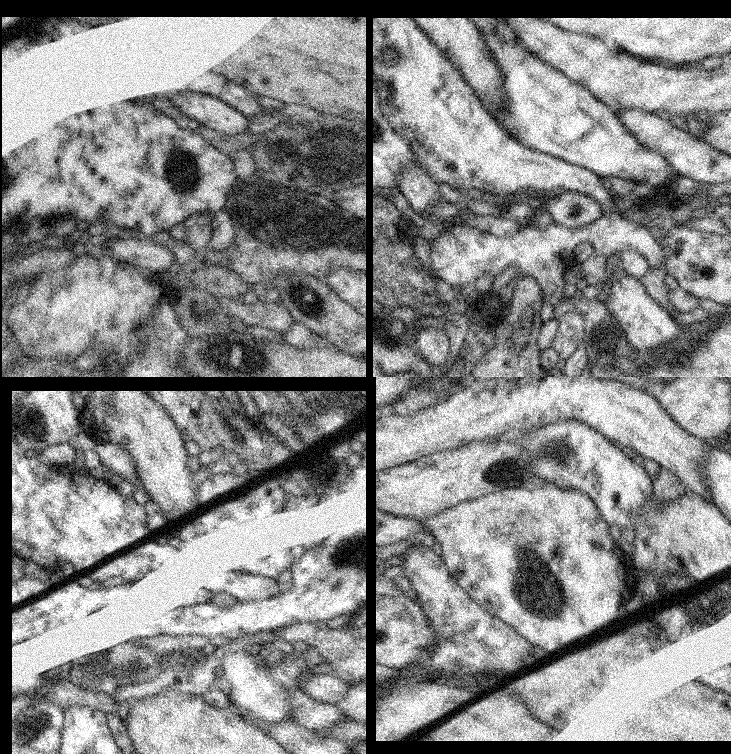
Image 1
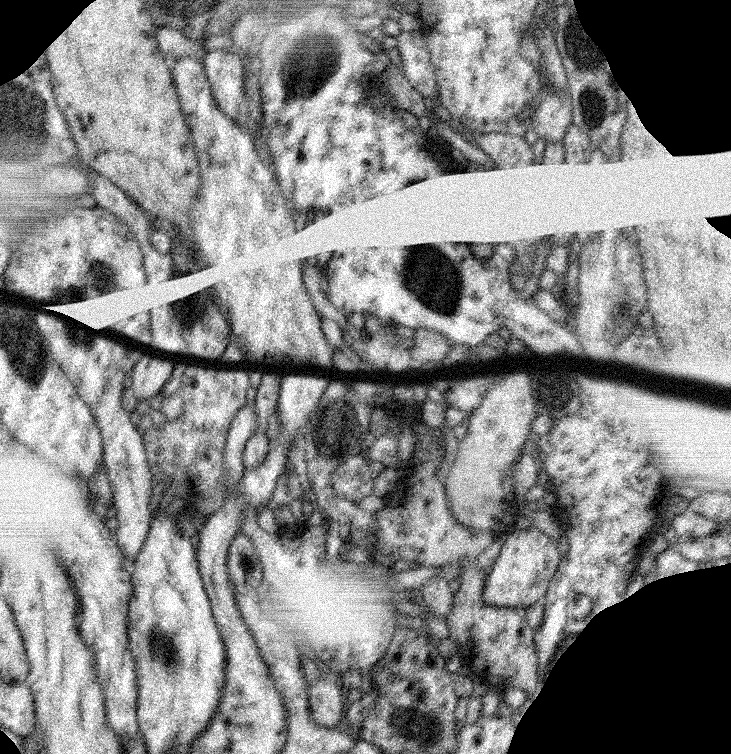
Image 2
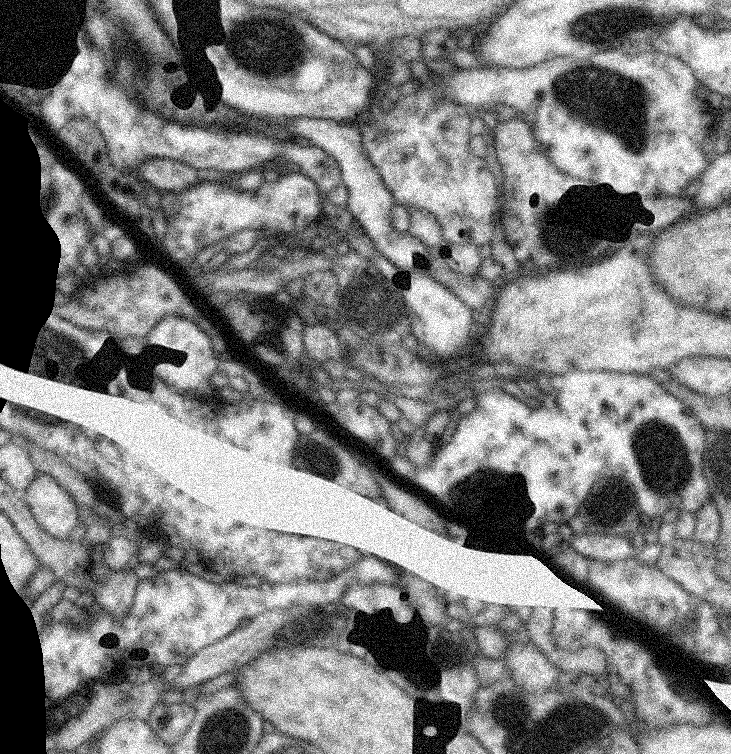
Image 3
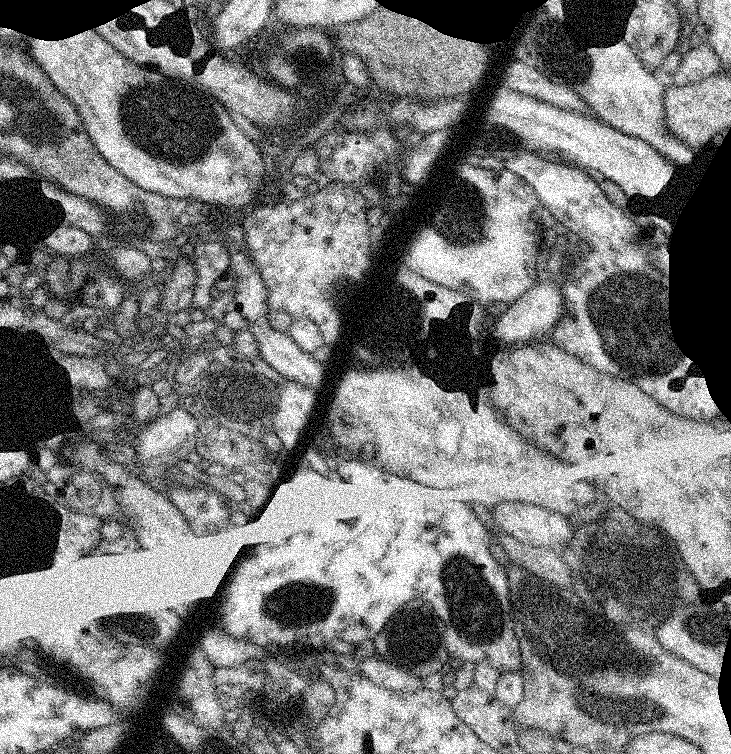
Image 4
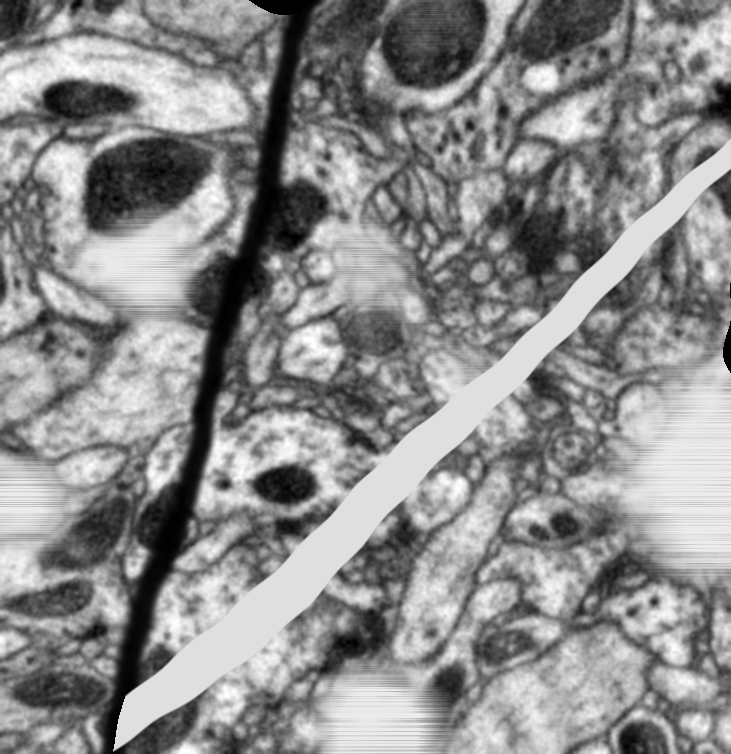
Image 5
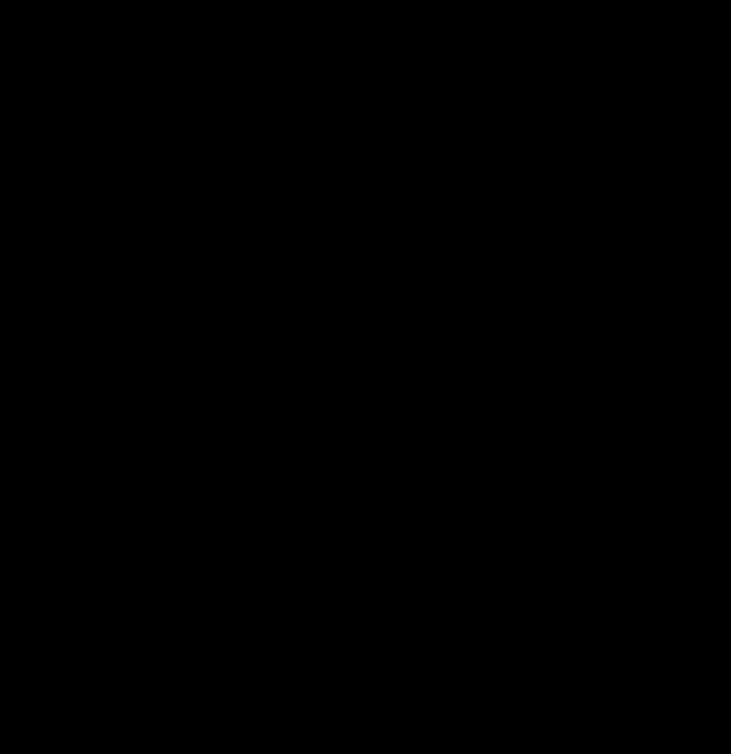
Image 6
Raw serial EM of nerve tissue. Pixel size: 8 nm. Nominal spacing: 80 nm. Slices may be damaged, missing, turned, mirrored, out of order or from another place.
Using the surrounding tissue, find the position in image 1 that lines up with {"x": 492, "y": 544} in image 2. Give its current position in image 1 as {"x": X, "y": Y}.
{"x": 80, "y": 401}

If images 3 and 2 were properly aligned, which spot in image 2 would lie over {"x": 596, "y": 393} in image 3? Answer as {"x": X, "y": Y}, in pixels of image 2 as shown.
{"x": 288, "y": 168}

